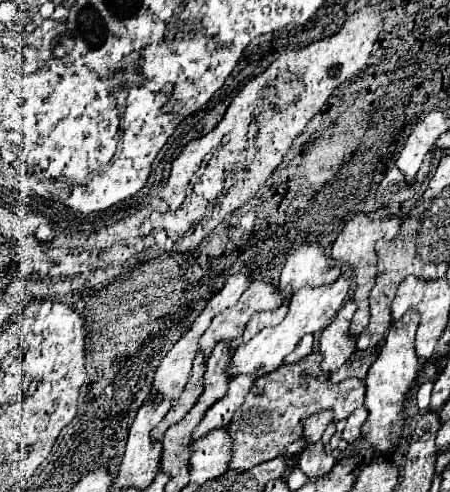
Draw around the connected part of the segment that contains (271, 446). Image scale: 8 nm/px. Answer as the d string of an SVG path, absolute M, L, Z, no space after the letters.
M312 352L306 358L302 358L302 362L282 364L282 366L278 366L278 370L274 370L274 372L270 372L270 374L266 374L254 382L254 386L246 394L246 400L234 412L234 418L232 418L230 426L226 428L228 434L232 436L232 454L230 454L230 466L228 468L250 470L262 462L268 462L268 460L274 460L274 458L286 454L286 448L302 436L304 420L308 416L320 412L320 410L332 410L336 420L344 420L350 412L354 412L356 408L360 408L364 404L364 382L358 378L352 378L340 382L340 384L332 384L328 374L324 374L320 370L320 360L322 360L320 354Z

